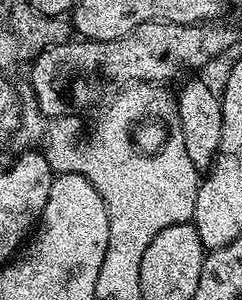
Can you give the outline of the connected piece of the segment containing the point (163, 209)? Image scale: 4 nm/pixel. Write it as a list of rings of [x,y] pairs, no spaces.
[[[137,83],[135,85],[129,85],[128,88],[120,90],[111,101],[107,102],[106,108],[99,114],[100,118],[96,121],[96,126],[88,133],[88,138],[83,141],[80,138],[80,121],[79,116],[75,117],[57,117],[55,119],[49,120],[46,125],[46,132],[44,134],[44,139],[42,142],[42,152],[44,158],[50,163],[53,174],[59,175],[61,173],[77,173],[82,175],[86,179],[90,179],[90,183],[98,191],[98,195],[102,195],[102,203],[106,203],[106,211],[108,212],[108,218],[110,219],[110,239],[111,241],[150,241],[154,239],[154,235],[158,235],[158,231],[162,231],[166,227],[171,225],[186,225],[189,224],[194,215],[194,203],[196,202],[196,196],[200,190],[200,183],[202,180],[201,174],[190,163],[190,155],[186,155],[186,147],[182,143],[182,139],[178,135],[172,135],[167,138],[164,142],[164,146],[156,153],[142,153],[136,148],[134,144],[134,127],[139,126],[141,122],[145,119],[151,118],[152,113],[156,113],[164,104],[169,104],[170,93],[168,97],[167,88],[161,87],[156,83]]]

